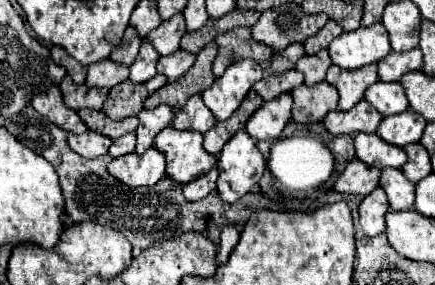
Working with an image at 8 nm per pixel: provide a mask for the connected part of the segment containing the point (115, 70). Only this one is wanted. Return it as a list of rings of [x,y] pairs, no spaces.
[[[101,60],[97,64],[89,66],[85,84],[89,88],[113,88],[121,82],[125,82],[129,76],[129,68],[123,64],[113,64],[111,60]]]

